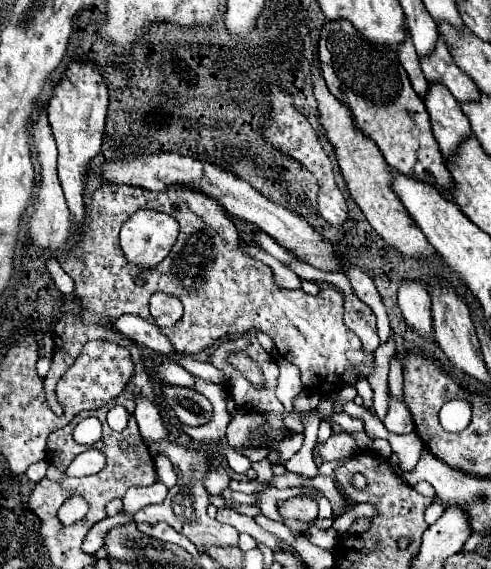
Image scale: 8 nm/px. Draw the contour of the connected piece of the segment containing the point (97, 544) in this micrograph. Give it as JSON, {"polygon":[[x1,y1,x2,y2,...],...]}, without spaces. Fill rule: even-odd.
{"polygon":[[118,513,118,515,114,515,114,517,106,517,106,519,98,521,98,523,88,531,88,537,86,537,82,549,84,549,86,553,96,553,96,551,104,545,104,539,106,539,106,535,110,533,110,529,120,527,120,525,126,525,126,523,132,523,132,521,134,521,134,519,132,519,132,515,128,515,128,513]]}

